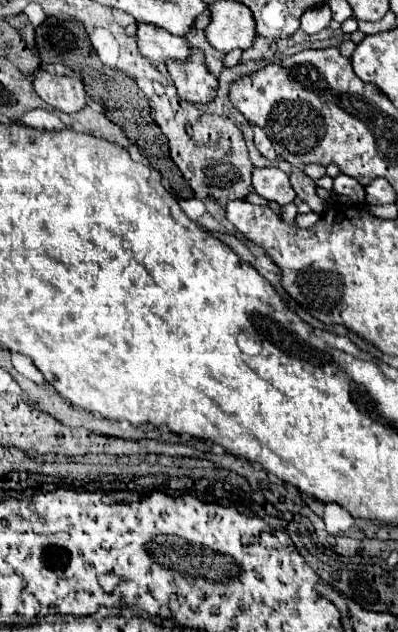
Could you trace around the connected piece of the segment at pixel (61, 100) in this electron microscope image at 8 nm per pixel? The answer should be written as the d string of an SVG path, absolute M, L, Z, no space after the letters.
M35 71L33 75L35 93L51 107L63 113L75 113L87 103L83 81L67 75L53 75L49 71Z

